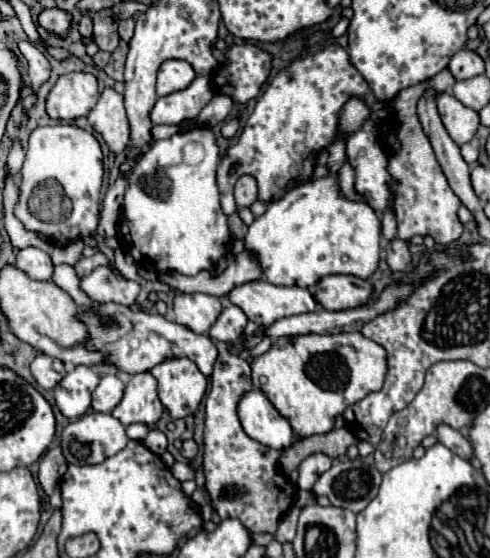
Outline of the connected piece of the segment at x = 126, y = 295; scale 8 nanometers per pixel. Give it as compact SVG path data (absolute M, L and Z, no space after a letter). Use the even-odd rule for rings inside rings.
M99 267L81 281L81 289L97 303L121 303L133 305L139 297L141 285L135 281L121 281L109 267Z

